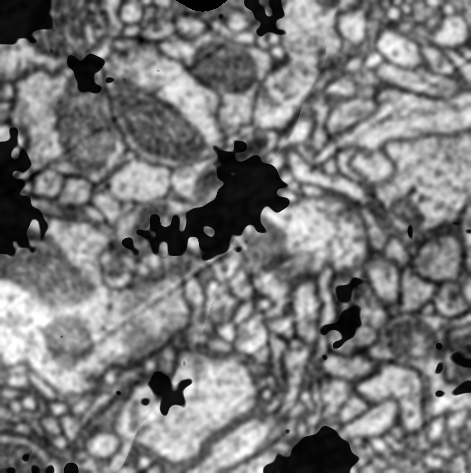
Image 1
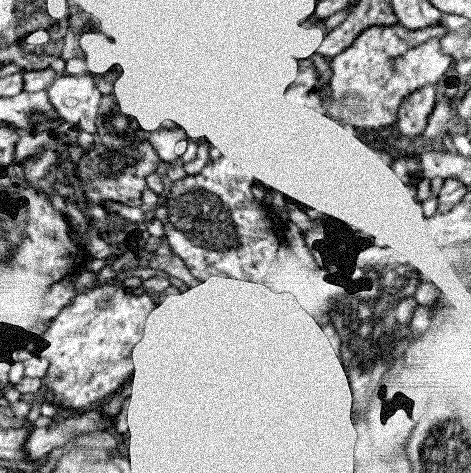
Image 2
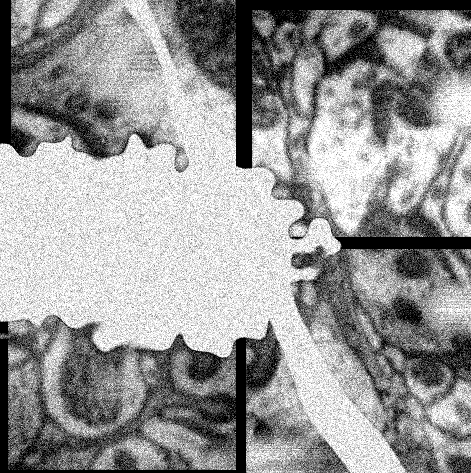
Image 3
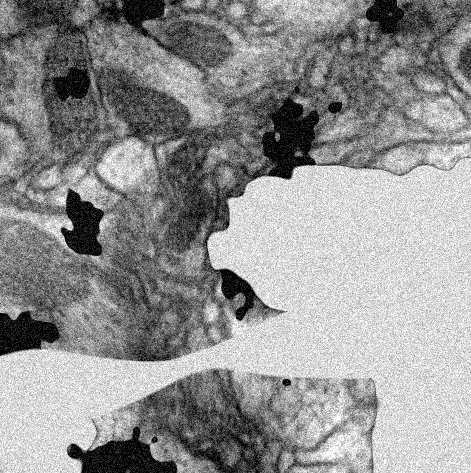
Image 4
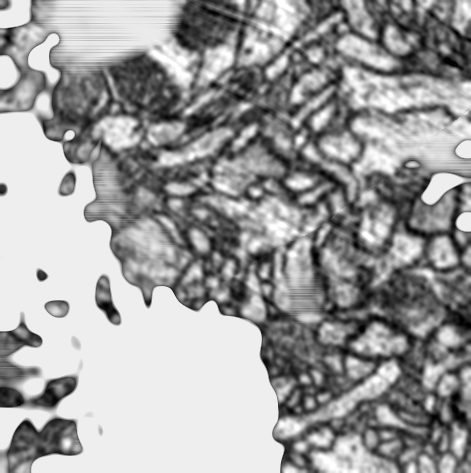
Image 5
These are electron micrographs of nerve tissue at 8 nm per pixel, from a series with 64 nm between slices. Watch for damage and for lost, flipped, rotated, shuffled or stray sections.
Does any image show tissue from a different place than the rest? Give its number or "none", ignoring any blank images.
3

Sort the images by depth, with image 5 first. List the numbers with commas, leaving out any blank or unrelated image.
5, 1, 4, 2

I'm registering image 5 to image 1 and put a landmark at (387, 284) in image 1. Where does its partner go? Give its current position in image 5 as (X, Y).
(383, 243)

